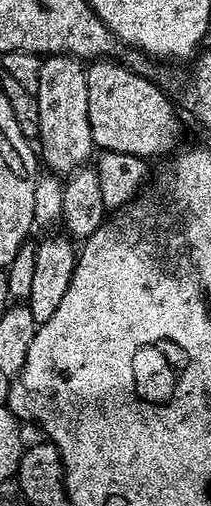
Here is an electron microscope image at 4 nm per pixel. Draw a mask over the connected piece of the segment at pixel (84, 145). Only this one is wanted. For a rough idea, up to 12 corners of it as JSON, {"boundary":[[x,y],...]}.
{"boundary":[[42,58],[39,155],[69,177],[95,155],[86,64]]}

